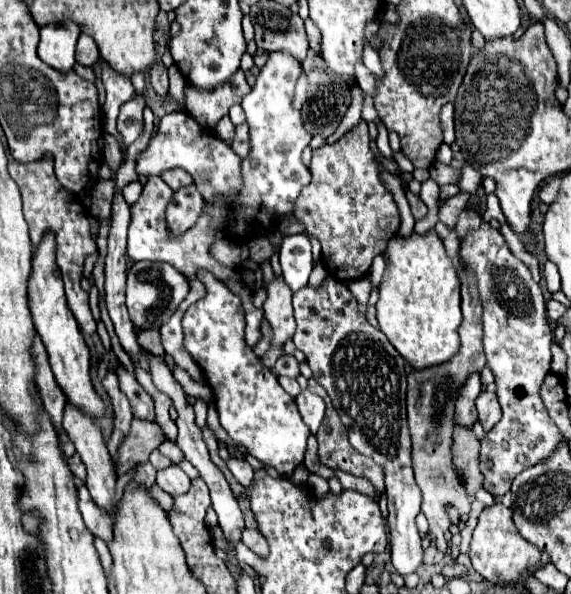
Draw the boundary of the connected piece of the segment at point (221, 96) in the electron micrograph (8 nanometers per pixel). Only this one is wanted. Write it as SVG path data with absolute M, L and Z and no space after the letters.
M238 69L232 79L218 89L196 89L192 85L186 87L186 111L198 119L198 123L206 129L214 129L216 123L228 115L228 109L242 101L242 97L250 91L250 85L244 77L244 71Z

